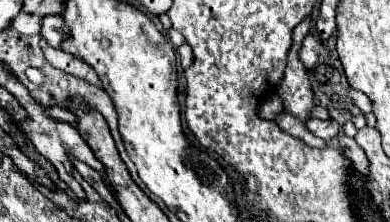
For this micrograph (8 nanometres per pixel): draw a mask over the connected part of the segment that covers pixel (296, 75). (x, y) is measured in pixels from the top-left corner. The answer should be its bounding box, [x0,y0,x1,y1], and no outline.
[277,16,315,122]

